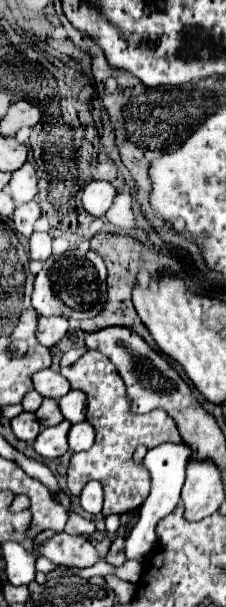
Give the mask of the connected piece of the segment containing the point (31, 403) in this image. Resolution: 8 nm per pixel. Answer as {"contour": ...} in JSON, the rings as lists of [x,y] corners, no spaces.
{"contour":[[[30,391],[30,393],[26,393],[24,395],[24,401],[22,401],[22,407],[24,407],[24,411],[36,411],[38,407],[40,407],[40,403],[42,403],[42,395],[40,393],[36,393],[36,391]]]}

